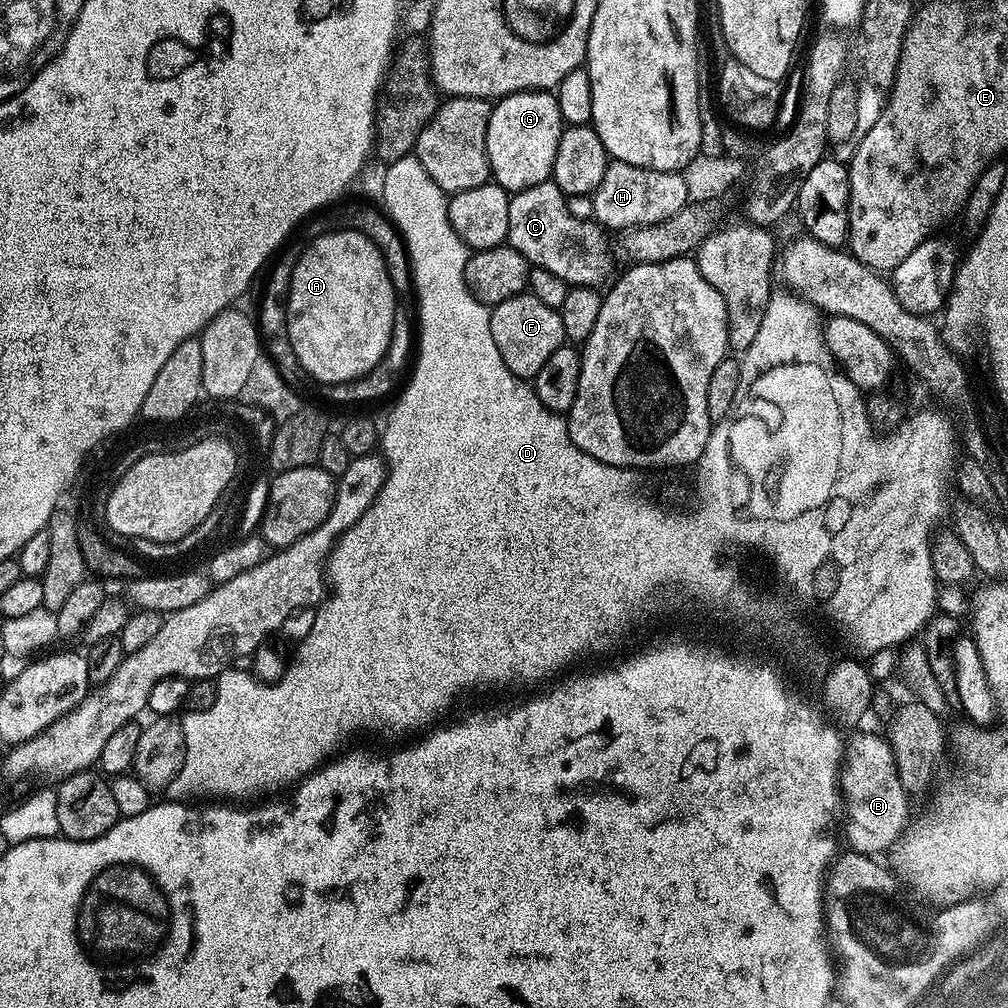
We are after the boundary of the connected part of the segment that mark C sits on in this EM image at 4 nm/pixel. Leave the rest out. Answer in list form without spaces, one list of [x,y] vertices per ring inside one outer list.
[[[551,178],[538,186],[511,193],[507,247],[518,250],[531,267],[550,270],[570,286],[599,285],[608,268],[608,256],[610,260],[609,247],[607,250],[604,246],[605,233],[595,219],[574,218],[567,209],[567,200],[568,197]]]

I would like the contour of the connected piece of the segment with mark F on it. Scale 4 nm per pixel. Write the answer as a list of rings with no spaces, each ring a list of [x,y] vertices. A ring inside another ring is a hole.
[[[527,290],[495,305],[491,314],[490,334],[494,334],[494,346],[498,346],[502,362],[506,362],[508,369],[516,376],[535,378],[546,363],[546,358],[550,358],[554,350],[565,347],[566,337],[559,311],[538,302],[538,298],[534,298]]]

